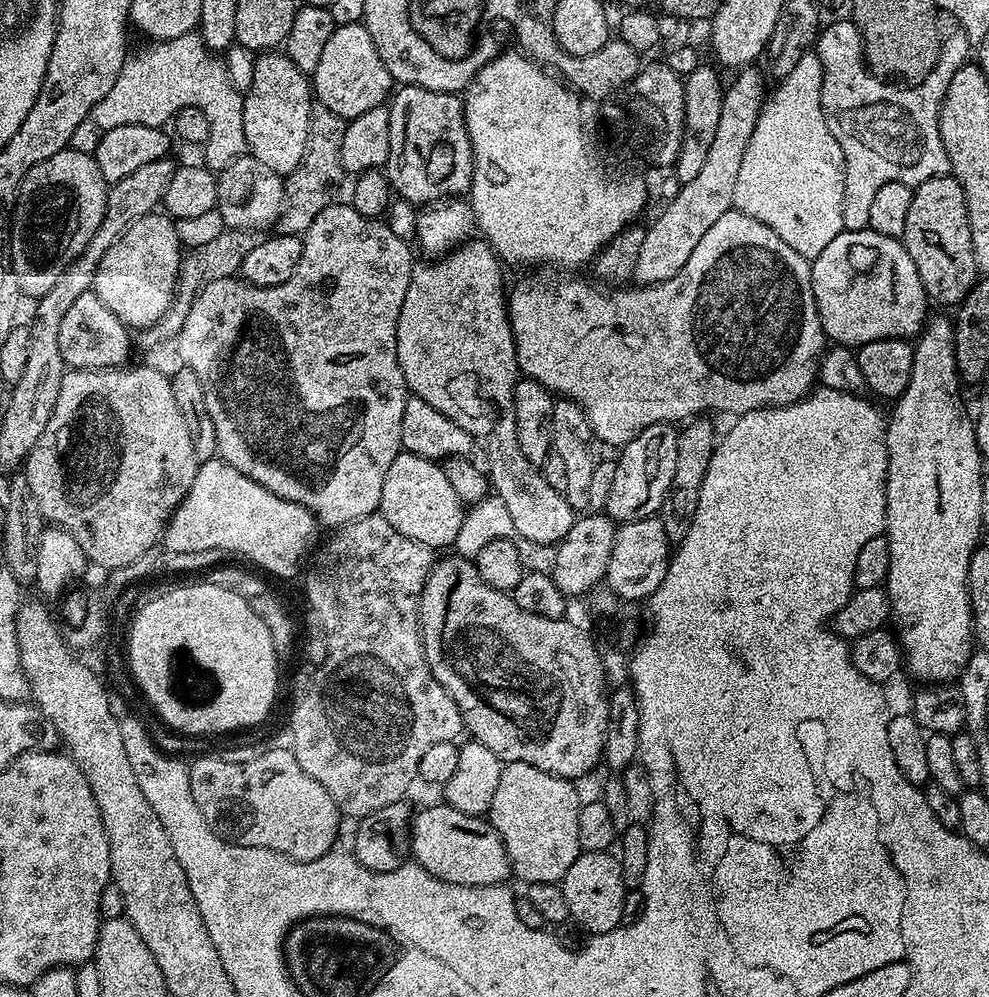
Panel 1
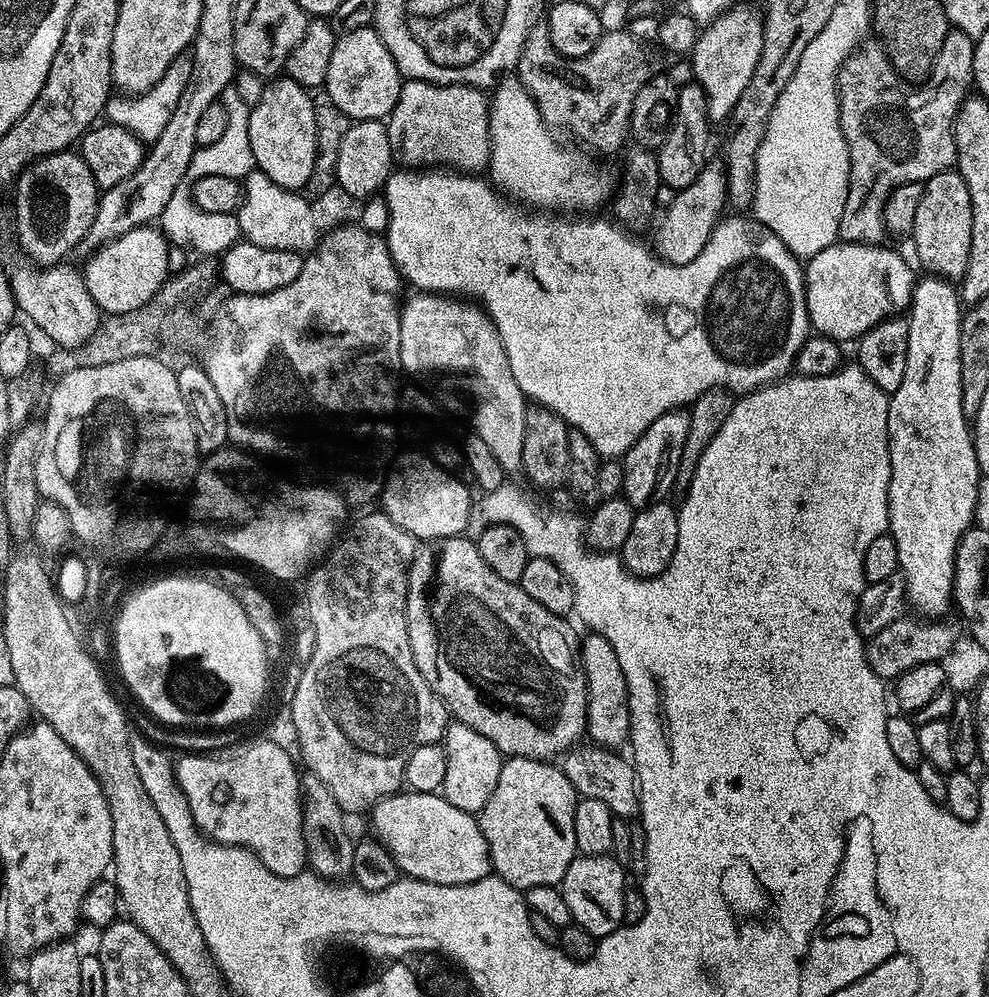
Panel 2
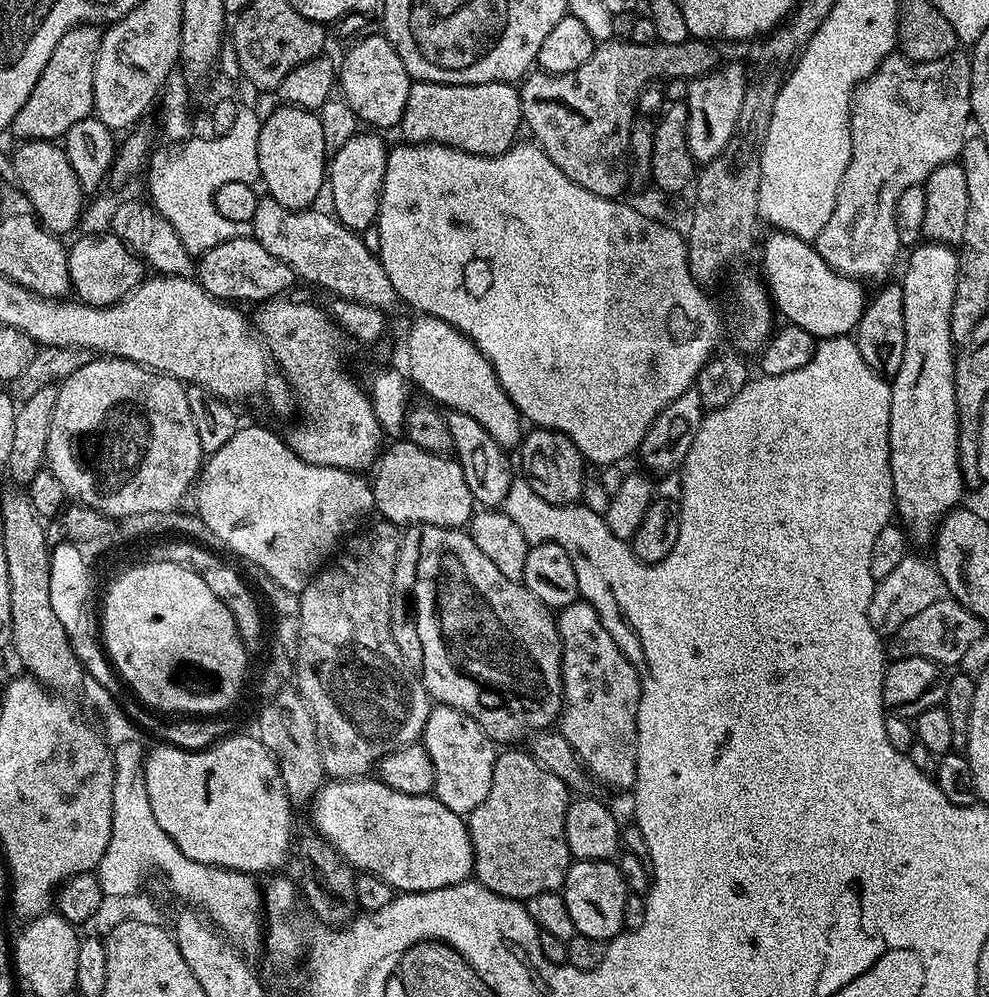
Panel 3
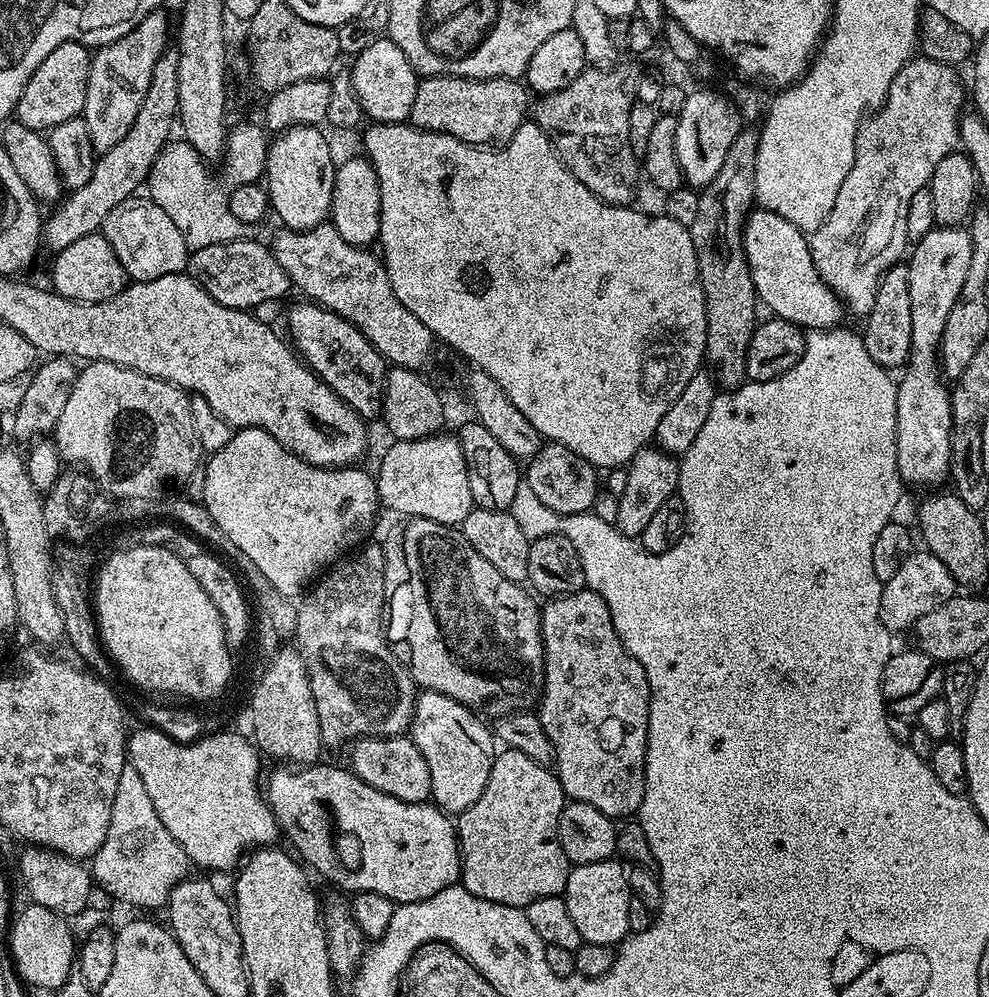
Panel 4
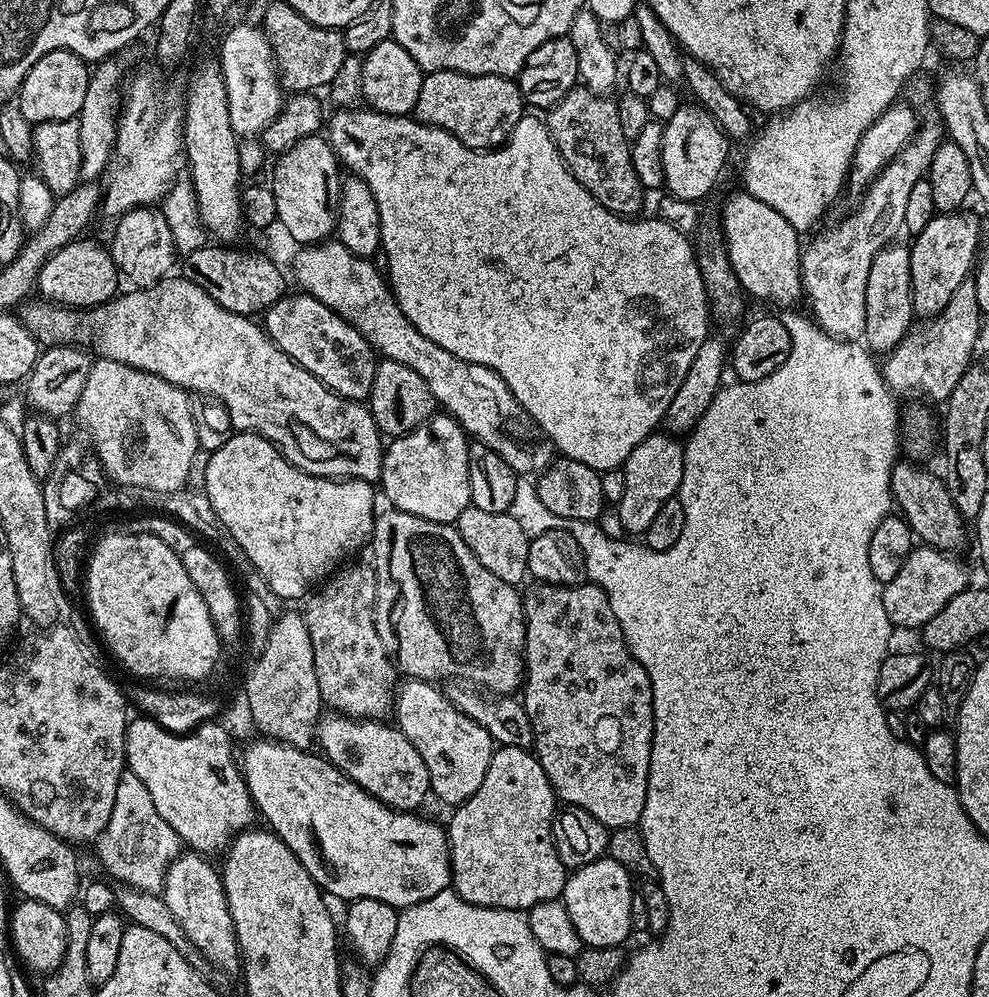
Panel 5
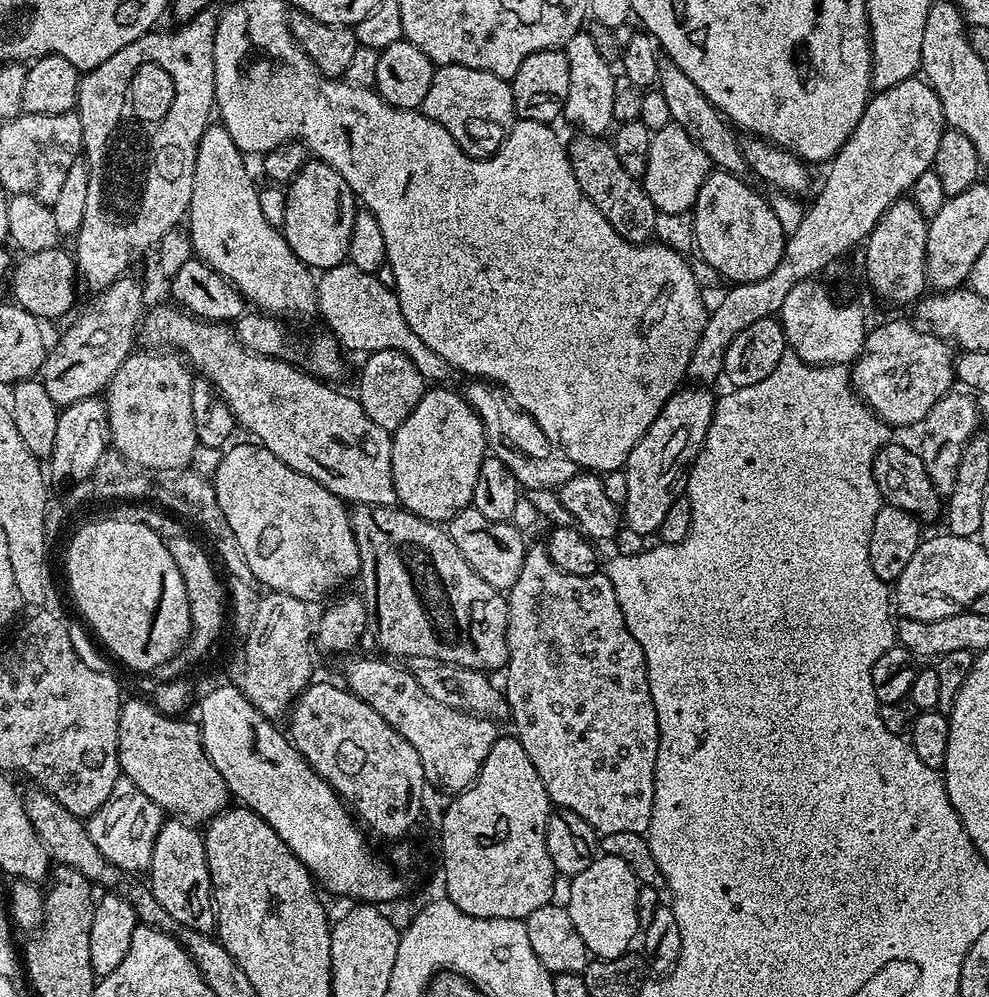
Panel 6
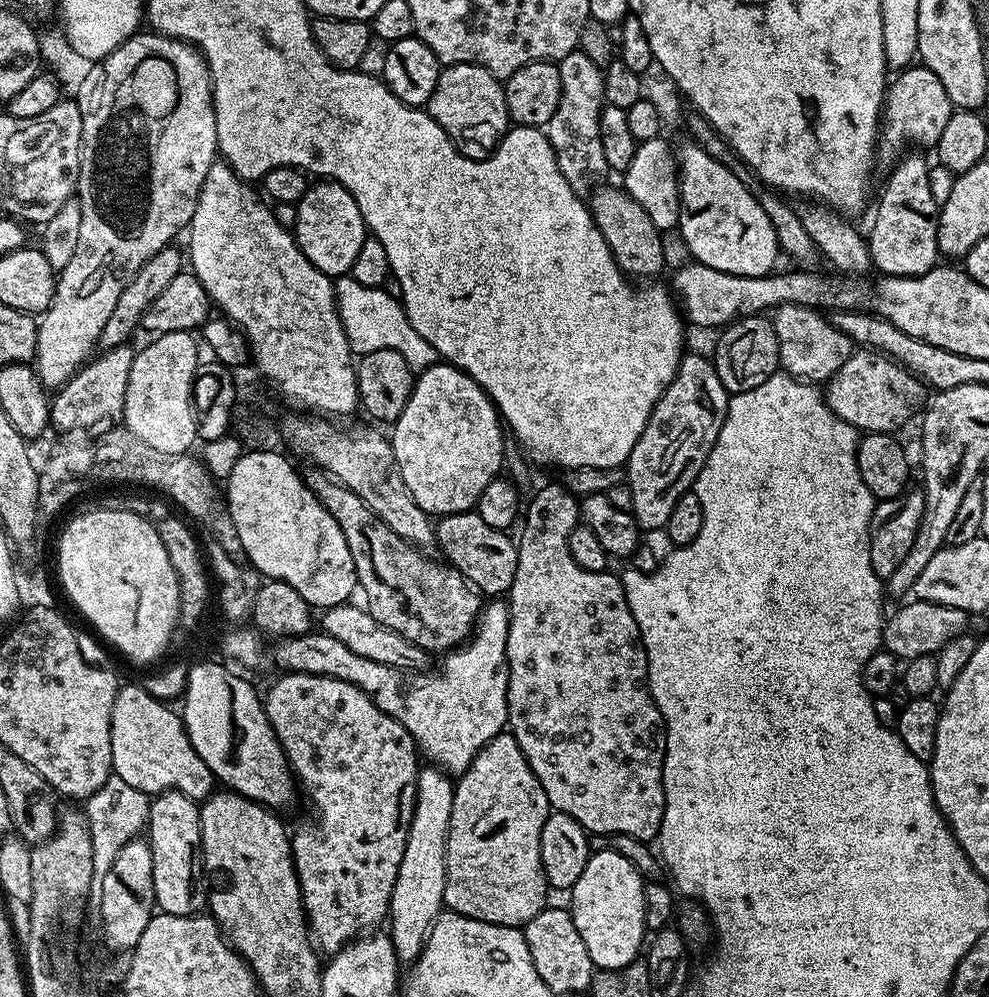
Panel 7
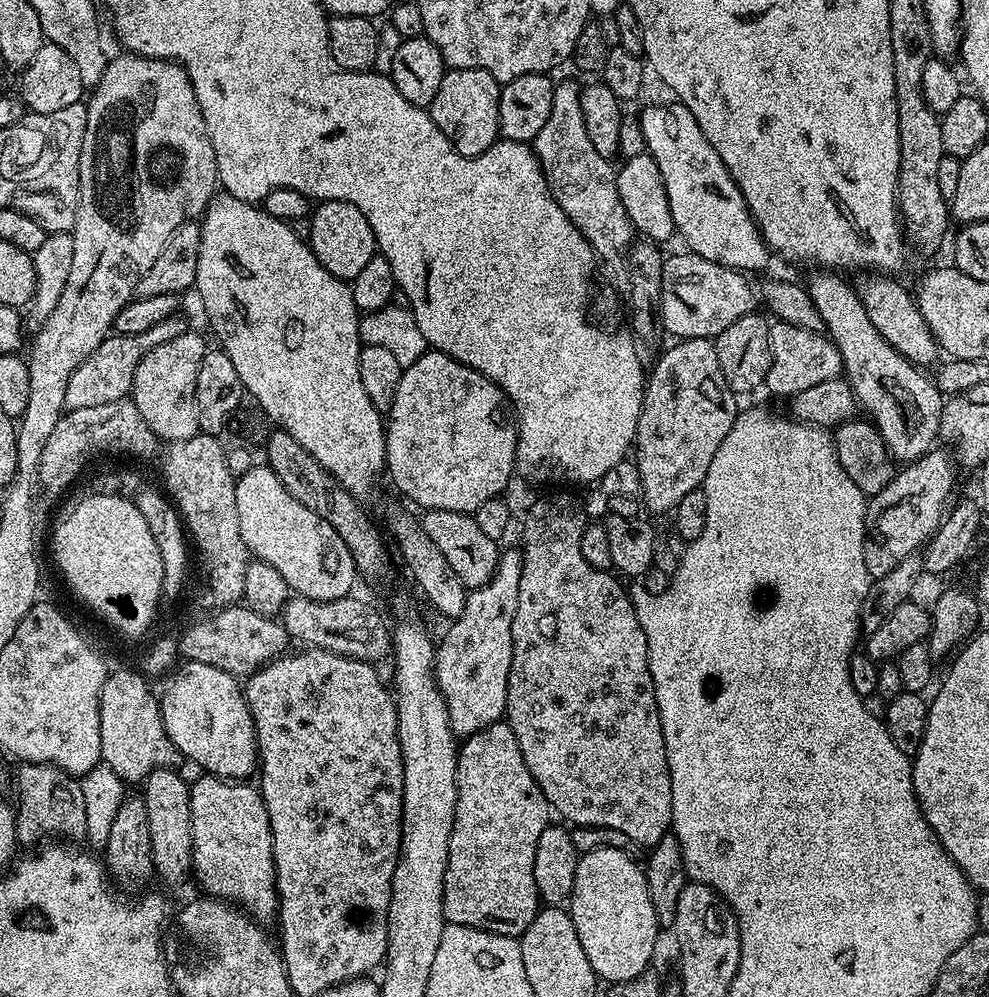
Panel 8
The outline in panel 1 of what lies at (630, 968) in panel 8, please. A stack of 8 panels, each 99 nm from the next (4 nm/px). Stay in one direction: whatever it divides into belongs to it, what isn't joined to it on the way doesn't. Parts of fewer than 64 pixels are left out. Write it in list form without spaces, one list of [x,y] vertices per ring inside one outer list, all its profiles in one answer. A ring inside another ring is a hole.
[[[581,851],[574,866],[570,866],[570,870],[566,870],[562,887],[566,894],[569,917],[585,933],[599,934],[621,927],[624,919],[622,902],[626,889],[622,878],[622,866],[619,859],[611,851]]]

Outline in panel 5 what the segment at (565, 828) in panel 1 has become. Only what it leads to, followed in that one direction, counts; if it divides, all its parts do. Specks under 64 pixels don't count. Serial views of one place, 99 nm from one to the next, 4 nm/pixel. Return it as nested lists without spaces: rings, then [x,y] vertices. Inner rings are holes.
[[[497,747],[490,758],[490,766],[486,766],[486,778],[482,778],[482,786],[474,790],[474,794],[465,804],[455,805],[452,817],[446,823],[448,834],[448,857],[452,863],[451,887],[466,902],[483,908],[505,908],[506,910],[527,910],[535,904],[541,904],[547,900],[558,900],[564,895],[564,884],[568,881],[569,873],[566,871],[562,858],[558,858],[556,843],[552,837],[552,819],[556,816],[558,797],[552,788],[552,783],[546,778],[539,760],[529,749]]]

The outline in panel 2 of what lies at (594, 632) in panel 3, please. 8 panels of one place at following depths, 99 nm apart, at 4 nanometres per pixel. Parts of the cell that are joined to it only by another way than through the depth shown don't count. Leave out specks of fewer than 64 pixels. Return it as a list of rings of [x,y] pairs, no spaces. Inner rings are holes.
[[[595,634],[585,635],[580,644],[580,665],[584,668],[584,677],[588,687],[588,727],[587,735],[592,735],[593,745],[620,750],[628,744],[630,730],[630,706],[628,705],[628,687],[618,666],[618,654],[606,638]]]

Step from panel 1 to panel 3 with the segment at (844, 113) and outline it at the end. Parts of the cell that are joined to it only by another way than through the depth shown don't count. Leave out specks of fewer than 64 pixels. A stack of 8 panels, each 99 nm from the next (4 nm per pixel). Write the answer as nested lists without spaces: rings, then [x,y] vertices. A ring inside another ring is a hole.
[[[953,54],[925,64],[913,63],[911,66],[904,66],[900,72],[900,92],[888,92],[887,67],[877,68],[873,76],[857,84],[856,92],[852,96],[852,153],[850,154],[850,166],[846,166],[846,174],[842,178],[842,186],[838,186],[838,198],[834,214],[830,214],[830,222],[822,226],[822,234],[818,234],[814,241],[814,247],[818,255],[827,262],[835,272],[844,276],[850,276],[854,280],[867,281],[867,276],[884,276],[892,268],[896,255],[902,251],[902,245],[898,238],[898,226],[896,225],[896,207],[898,198],[902,198],[904,190],[910,190],[915,184],[923,185],[928,175],[938,166],[953,163],[959,157],[960,151],[964,148],[968,124],[970,128],[970,117],[972,115],[972,103],[970,102],[970,90],[972,89],[972,61],[967,55]]]

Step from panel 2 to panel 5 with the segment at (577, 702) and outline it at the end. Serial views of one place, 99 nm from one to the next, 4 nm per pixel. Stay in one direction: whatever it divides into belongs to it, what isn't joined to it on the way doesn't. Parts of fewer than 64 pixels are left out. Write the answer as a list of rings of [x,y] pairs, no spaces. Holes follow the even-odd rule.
[[[387,511],[375,517],[370,549],[376,555],[380,636],[385,642],[391,641],[391,636],[396,639],[394,660],[399,671],[414,680],[457,679],[475,684],[488,694],[515,693],[526,675],[521,593],[490,574],[453,525]]]

